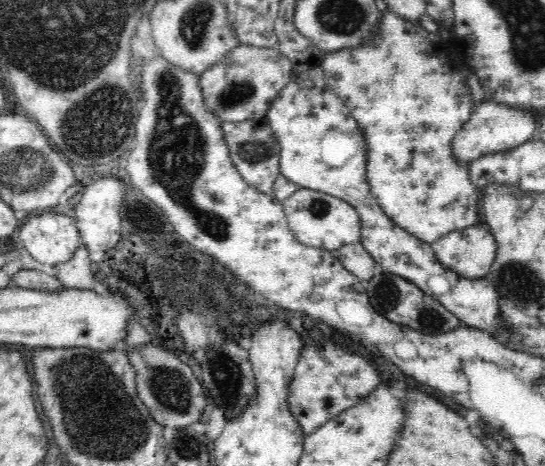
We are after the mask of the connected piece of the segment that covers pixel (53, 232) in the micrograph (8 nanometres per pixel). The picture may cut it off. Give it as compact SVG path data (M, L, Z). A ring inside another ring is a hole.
M50 212L29 215L29 218L22 222L19 236L23 247L40 263L41 268L47 270L54 265L70 261L81 243L81 235L74 217L66 217L66 215Z

